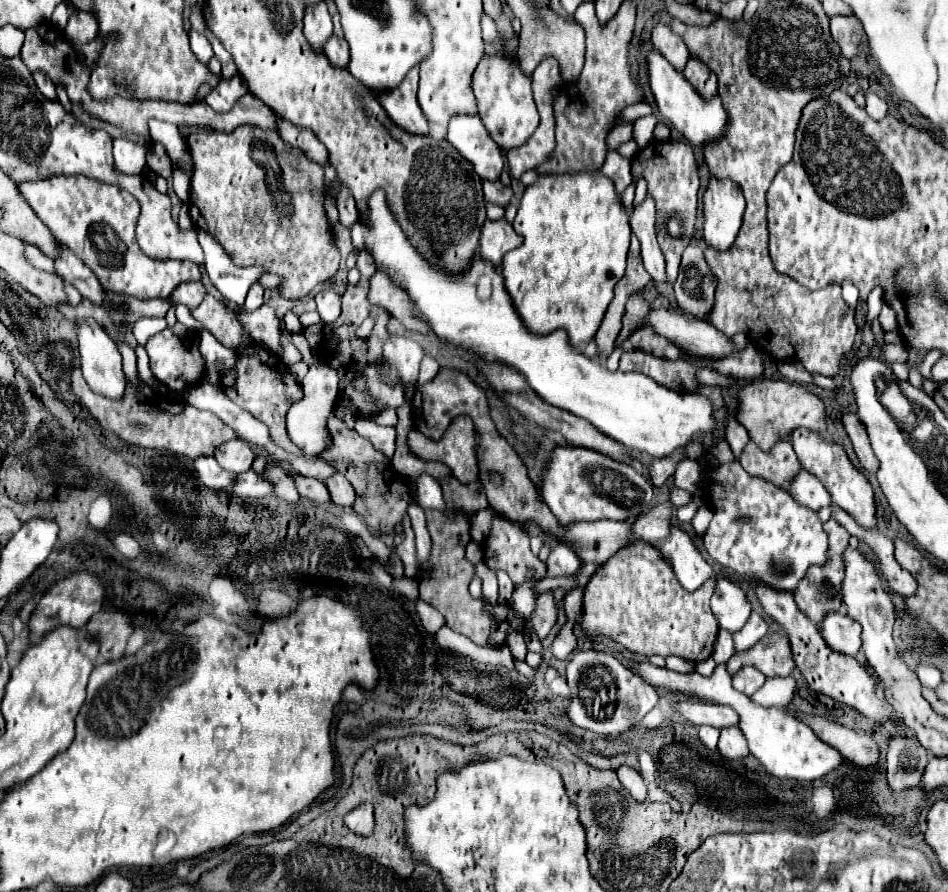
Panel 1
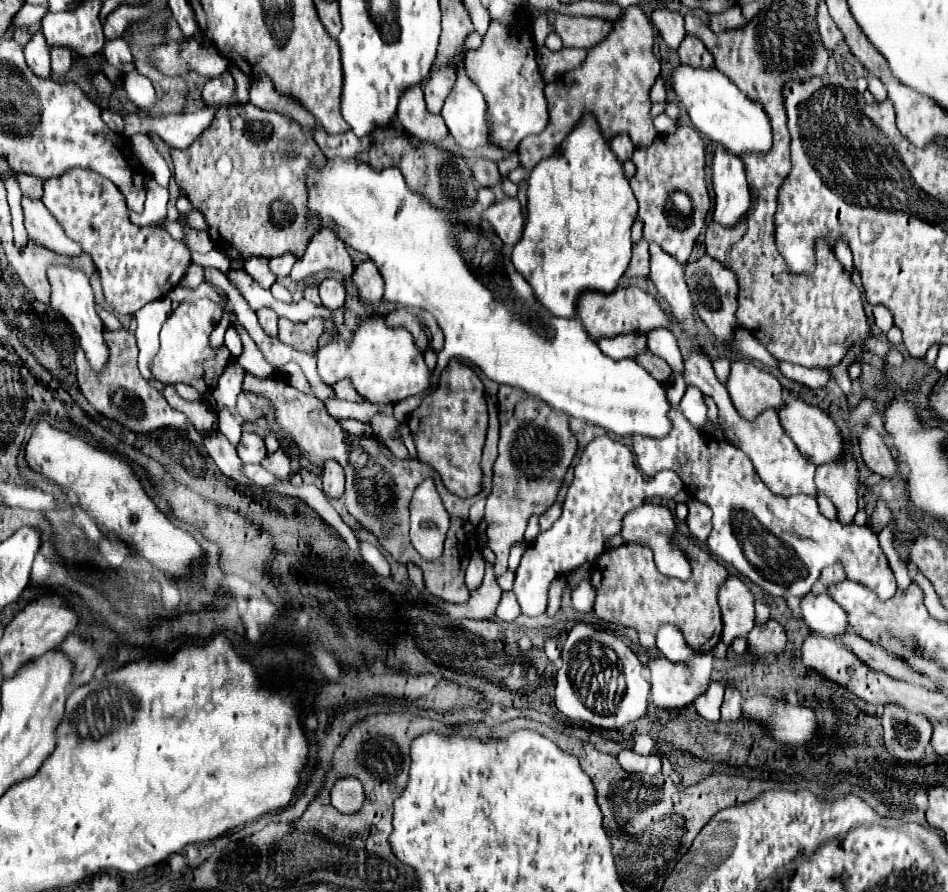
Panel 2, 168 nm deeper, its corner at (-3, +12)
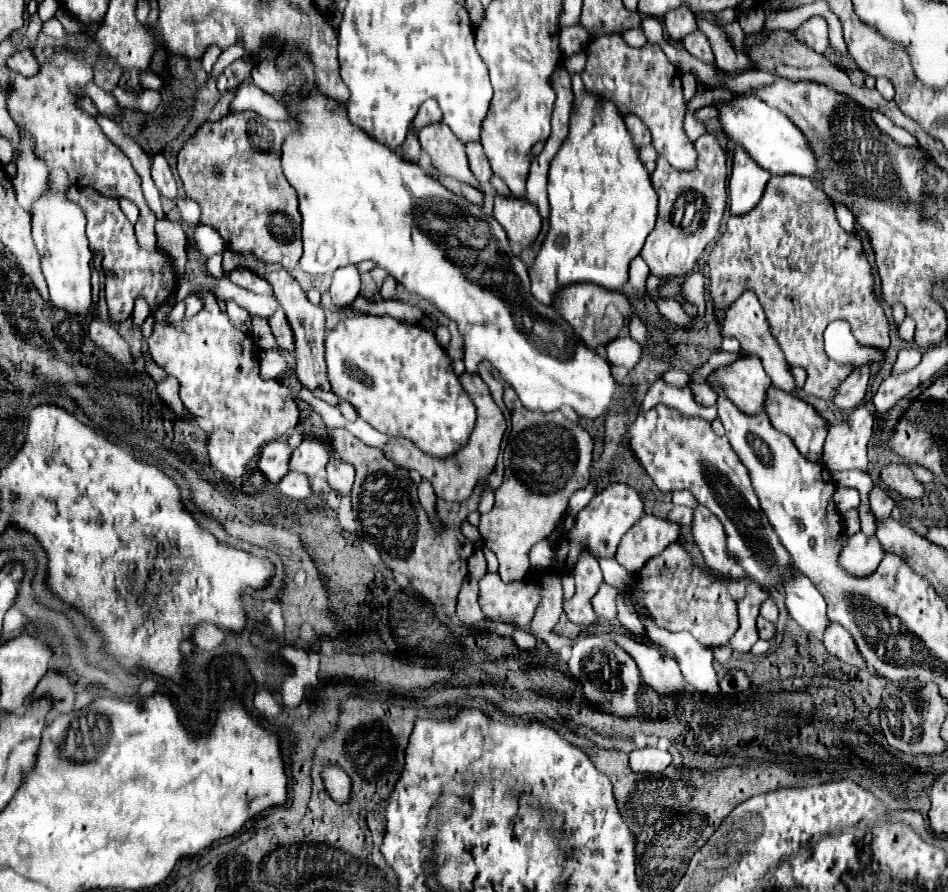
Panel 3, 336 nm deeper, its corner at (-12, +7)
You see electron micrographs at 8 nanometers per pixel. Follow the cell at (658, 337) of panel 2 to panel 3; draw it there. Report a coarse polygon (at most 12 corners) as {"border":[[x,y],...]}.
{"border":[[634,317],[628,325],[628,333],[640,345],[646,343],[648,329]]}

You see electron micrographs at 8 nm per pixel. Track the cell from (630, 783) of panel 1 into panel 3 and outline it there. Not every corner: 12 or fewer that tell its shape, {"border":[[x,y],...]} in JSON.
{"border":[[656,747],[630,753],[638,773],[660,773],[672,755]]}

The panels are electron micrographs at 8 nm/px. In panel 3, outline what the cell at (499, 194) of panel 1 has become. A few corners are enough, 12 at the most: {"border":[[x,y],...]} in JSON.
{"border":[[478,141],[466,143],[470,169],[480,183],[492,177],[490,163]]}

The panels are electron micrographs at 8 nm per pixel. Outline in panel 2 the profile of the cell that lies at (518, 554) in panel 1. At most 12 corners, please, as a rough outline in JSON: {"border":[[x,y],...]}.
{"border":[[499,388],[483,522],[495,572],[557,496],[567,416]]}

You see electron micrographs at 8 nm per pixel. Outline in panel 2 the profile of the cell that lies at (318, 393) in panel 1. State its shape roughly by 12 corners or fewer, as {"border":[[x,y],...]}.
{"border":[[365,320],[351,344],[317,350],[327,384],[353,379],[371,404],[395,404],[429,384],[405,328]]}

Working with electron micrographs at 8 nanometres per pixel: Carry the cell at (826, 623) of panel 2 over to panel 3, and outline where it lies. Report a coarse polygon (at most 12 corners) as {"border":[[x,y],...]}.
{"border":[[794,573],[782,583],[788,615],[808,633],[824,633],[826,601]]}

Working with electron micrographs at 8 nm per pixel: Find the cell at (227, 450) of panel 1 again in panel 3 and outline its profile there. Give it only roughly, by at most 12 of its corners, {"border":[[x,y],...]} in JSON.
{"border":[[286,441],[262,449],[258,467],[276,485],[290,473]]}

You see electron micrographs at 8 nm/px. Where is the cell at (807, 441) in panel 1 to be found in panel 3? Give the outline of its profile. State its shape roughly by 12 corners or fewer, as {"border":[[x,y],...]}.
{"border":[[772,387],[764,409],[802,455],[822,455],[828,425],[806,401]]}

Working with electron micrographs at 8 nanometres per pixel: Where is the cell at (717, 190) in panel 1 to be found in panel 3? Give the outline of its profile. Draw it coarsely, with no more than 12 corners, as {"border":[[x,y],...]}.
{"border":[[738,145],[732,163],[730,213],[756,207],[772,175]]}

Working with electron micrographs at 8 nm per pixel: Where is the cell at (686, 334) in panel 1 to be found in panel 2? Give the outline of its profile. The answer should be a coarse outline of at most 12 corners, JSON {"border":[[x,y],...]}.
{"border":[[637,286],[585,292],[593,338],[667,328],[671,314]]}

